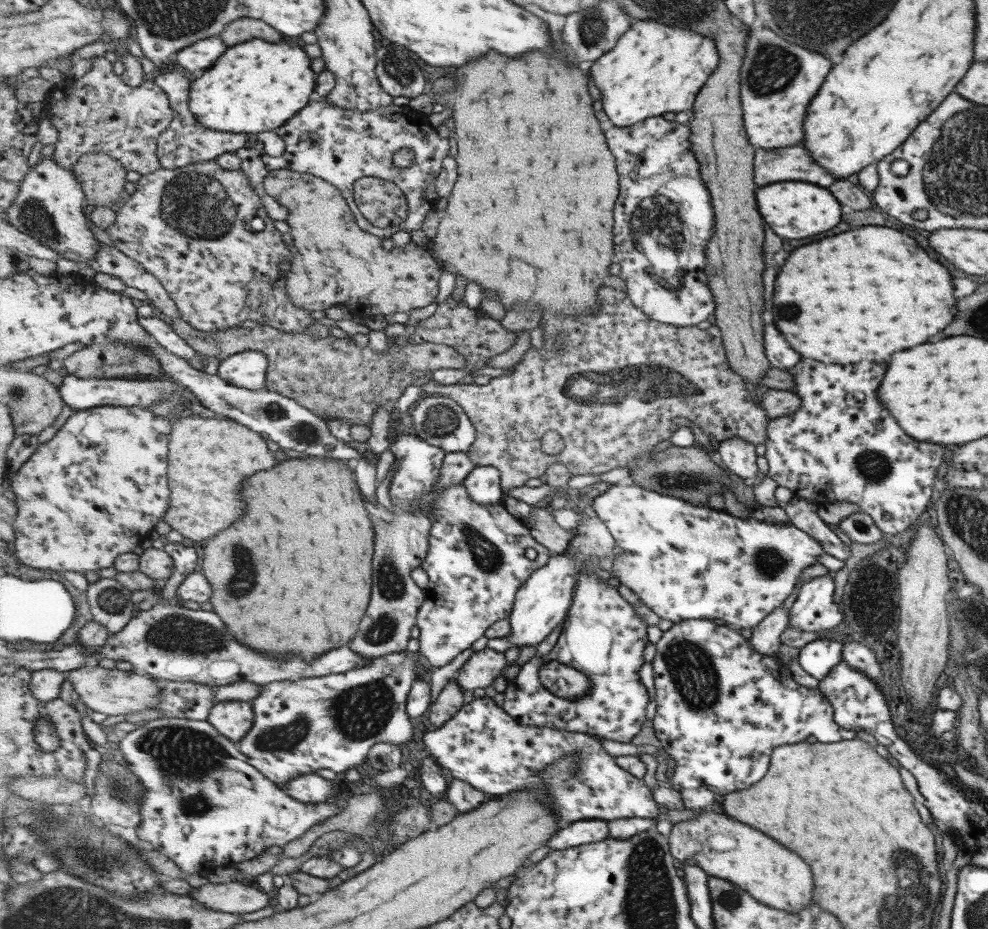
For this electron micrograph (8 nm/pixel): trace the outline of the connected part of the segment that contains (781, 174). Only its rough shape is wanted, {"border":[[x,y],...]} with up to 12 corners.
{"border":[[803,146],[757,148],[757,186],[805,180],[831,186]]}

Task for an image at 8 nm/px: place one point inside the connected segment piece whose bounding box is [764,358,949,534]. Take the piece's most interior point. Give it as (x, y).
(839, 446)

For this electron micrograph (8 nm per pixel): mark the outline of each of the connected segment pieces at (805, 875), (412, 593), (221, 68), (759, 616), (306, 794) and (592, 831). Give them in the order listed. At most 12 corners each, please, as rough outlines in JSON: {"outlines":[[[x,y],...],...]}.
{"outlines":[[[706,809],[675,823],[672,855],[769,908],[800,912],[809,866]],[[446,453],[440,481],[377,524],[373,604],[351,650],[405,652],[427,593],[412,572],[428,555],[432,504],[476,468]],[[293,42],[229,48],[191,88],[213,130],[278,129],[316,97]],[[626,481],[612,576],[663,620],[752,629],[824,553]],[[316,773],[290,780],[285,791],[315,804],[337,795],[333,782]],[[578,820],[550,837],[553,851],[610,836],[609,821]]]}

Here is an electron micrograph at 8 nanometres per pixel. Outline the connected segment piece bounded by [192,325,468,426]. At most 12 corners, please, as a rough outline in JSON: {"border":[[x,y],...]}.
{"border":[[271,326],[197,338],[206,357],[261,351],[265,388],[323,418],[393,414],[413,372],[466,369],[446,344],[377,354]]}

